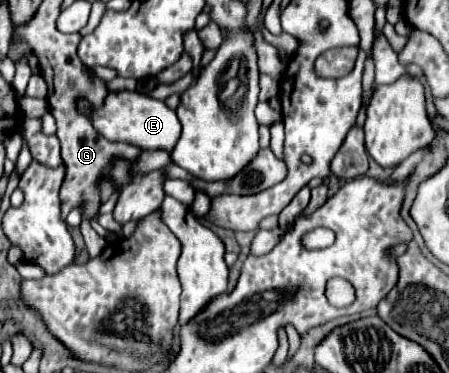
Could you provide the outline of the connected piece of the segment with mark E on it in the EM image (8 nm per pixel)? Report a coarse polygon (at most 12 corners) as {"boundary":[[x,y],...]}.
{"boundary":[[108,92],[102,106],[78,98],[108,140],[172,150],[180,124],[162,100]]}

